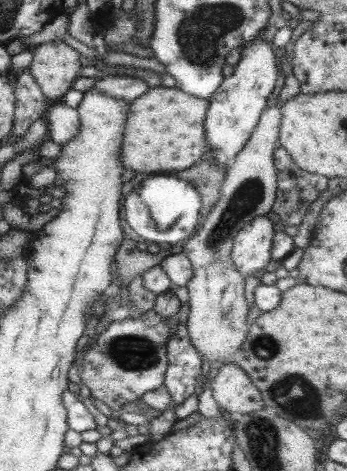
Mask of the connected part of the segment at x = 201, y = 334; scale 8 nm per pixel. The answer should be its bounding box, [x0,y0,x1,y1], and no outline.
[183,103,281,364]

